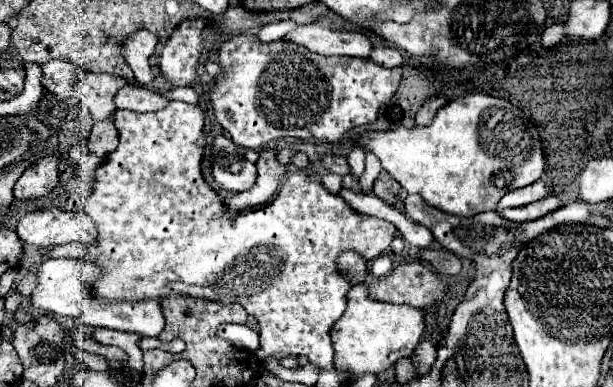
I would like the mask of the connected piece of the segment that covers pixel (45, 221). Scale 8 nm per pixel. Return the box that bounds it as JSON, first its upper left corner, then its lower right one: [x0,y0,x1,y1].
[16,210,96,250]

